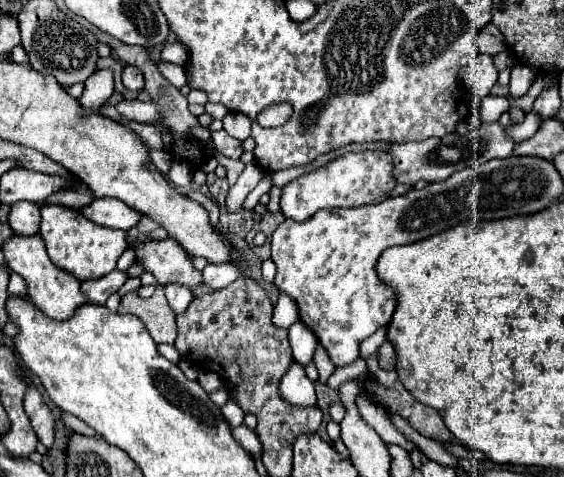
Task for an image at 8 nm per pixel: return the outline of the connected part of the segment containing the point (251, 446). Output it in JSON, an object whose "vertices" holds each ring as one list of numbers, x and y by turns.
{"vertices":[[238,426,238,430,232,430,232,436,234,440,254,458,254,460,260,460,262,458,262,446,260,446,260,440,258,436,248,430,246,426]]}

